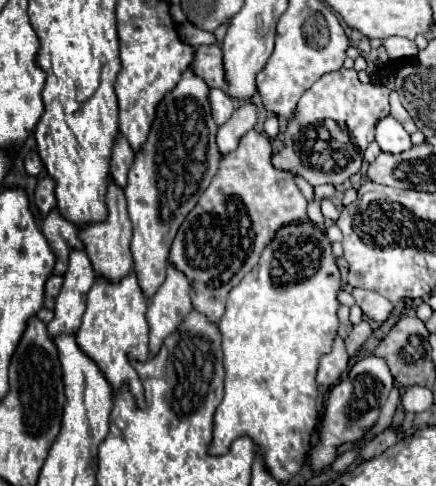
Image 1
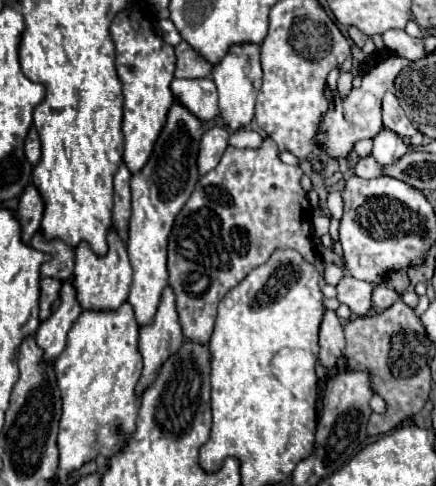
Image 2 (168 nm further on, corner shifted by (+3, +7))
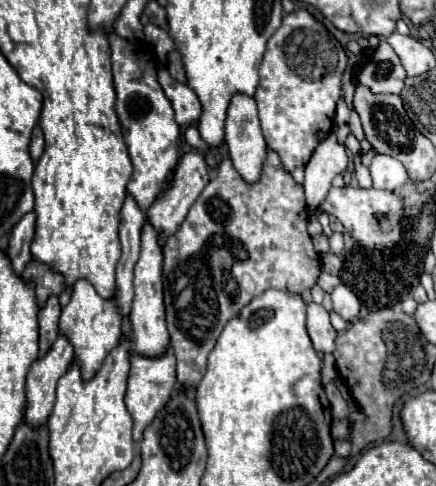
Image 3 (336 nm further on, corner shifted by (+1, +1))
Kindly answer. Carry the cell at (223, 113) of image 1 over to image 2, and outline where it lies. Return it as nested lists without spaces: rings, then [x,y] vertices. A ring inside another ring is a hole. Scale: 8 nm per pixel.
[[[173,79],[173,95],[197,113],[203,121],[213,121],[219,117],[217,87],[211,79]]]

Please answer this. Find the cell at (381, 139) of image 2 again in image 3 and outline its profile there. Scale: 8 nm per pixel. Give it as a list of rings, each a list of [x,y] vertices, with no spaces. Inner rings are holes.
[[[375,155],[371,161],[371,177],[375,189],[399,191],[407,183],[405,167],[391,155]]]

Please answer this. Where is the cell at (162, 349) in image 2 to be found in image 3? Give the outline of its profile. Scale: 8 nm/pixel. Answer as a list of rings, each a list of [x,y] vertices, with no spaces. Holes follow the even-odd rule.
[[[171,347],[163,357],[157,357],[157,359],[149,359],[149,357],[141,357],[141,355],[131,357],[125,407],[127,407],[129,415],[133,417],[133,441],[135,443],[139,443],[143,439],[143,431],[153,423],[157,413],[169,403],[173,387],[175,387],[175,357],[173,357]]]

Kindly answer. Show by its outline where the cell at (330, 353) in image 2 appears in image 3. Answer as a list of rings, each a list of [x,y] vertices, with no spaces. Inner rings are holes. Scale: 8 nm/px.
[[[307,303],[307,333],[313,341],[315,351],[319,353],[331,353],[335,349],[335,337],[337,331],[329,323],[329,313],[323,309],[323,305]]]

